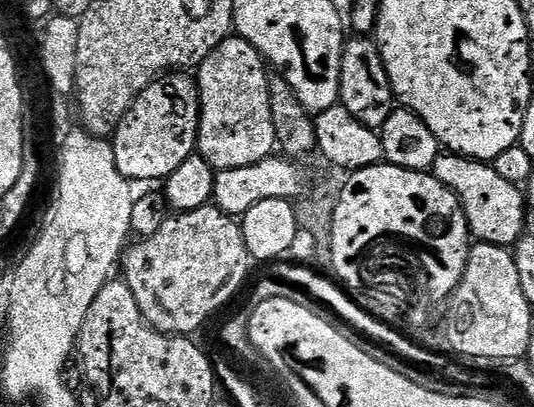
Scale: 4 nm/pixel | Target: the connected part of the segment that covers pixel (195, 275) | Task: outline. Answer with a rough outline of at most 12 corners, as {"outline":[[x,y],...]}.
{"outline":[[171,214],[127,246],[148,325],[193,336],[241,289],[239,220]]}

